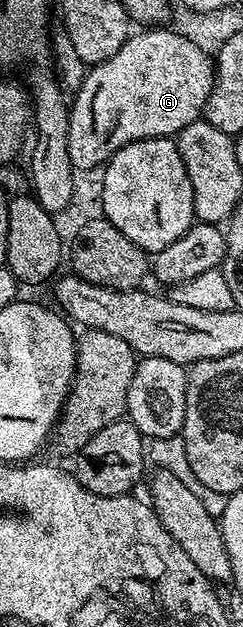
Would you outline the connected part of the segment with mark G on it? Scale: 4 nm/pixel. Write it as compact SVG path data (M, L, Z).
M153 26L137 31L125 41L119 54L111 54L107 62L94 64L86 71L83 86L79 86L72 97L67 150L71 154L74 169L100 169L118 150L131 142L160 136L173 138L183 130L183 126L202 119L215 79L214 57L195 46L194 42L181 37L172 27Z

